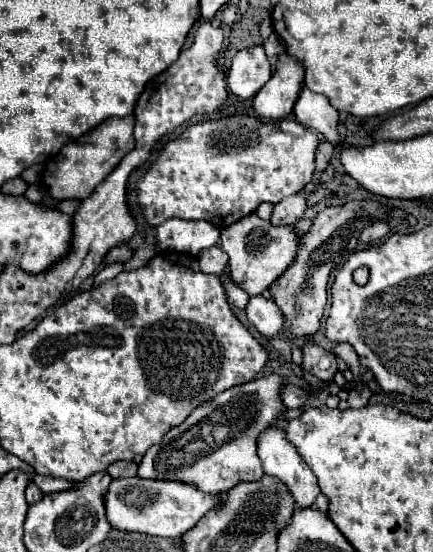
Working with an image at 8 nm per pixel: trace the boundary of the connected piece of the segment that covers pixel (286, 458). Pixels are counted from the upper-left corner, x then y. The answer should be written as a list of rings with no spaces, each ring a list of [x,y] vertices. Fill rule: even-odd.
[[[274,424],[270,426],[266,432],[262,432],[258,436],[258,458],[262,462],[262,468],[266,474],[270,476],[276,476],[280,478],[288,490],[292,492],[292,496],[296,498],[296,504],[300,508],[310,508],[316,500],[316,496],[320,494],[320,488],[318,488],[318,480],[314,476],[314,472],[310,470],[308,464],[304,464],[302,456],[298,454],[298,450],[294,448],[294,444],[290,444],[290,440],[286,440],[286,430],[284,426],[280,424]]]

